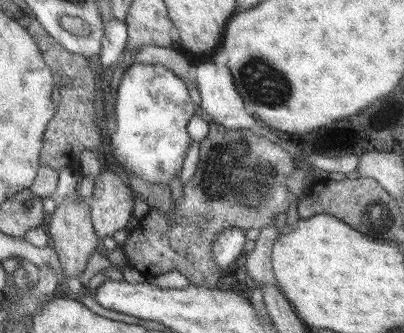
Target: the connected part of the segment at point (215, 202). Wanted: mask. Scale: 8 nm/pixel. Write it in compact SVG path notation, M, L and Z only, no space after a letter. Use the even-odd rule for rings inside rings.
M209 123L209 134L200 142L200 157L195 174L184 184L184 195L172 206L170 212L160 212L156 208L138 220L138 225L133 228L127 241L123 244L124 254L128 265L142 272L146 277L156 277L178 270L189 279L190 284L216 288L222 272L214 259L212 246L216 236L231 227L249 228L261 230L273 225L275 216L285 213L289 208L289 196L285 181L296 169L299 162L293 162L293 158L273 142L265 140L265 137L255 134L247 129L231 130L217 124Z

